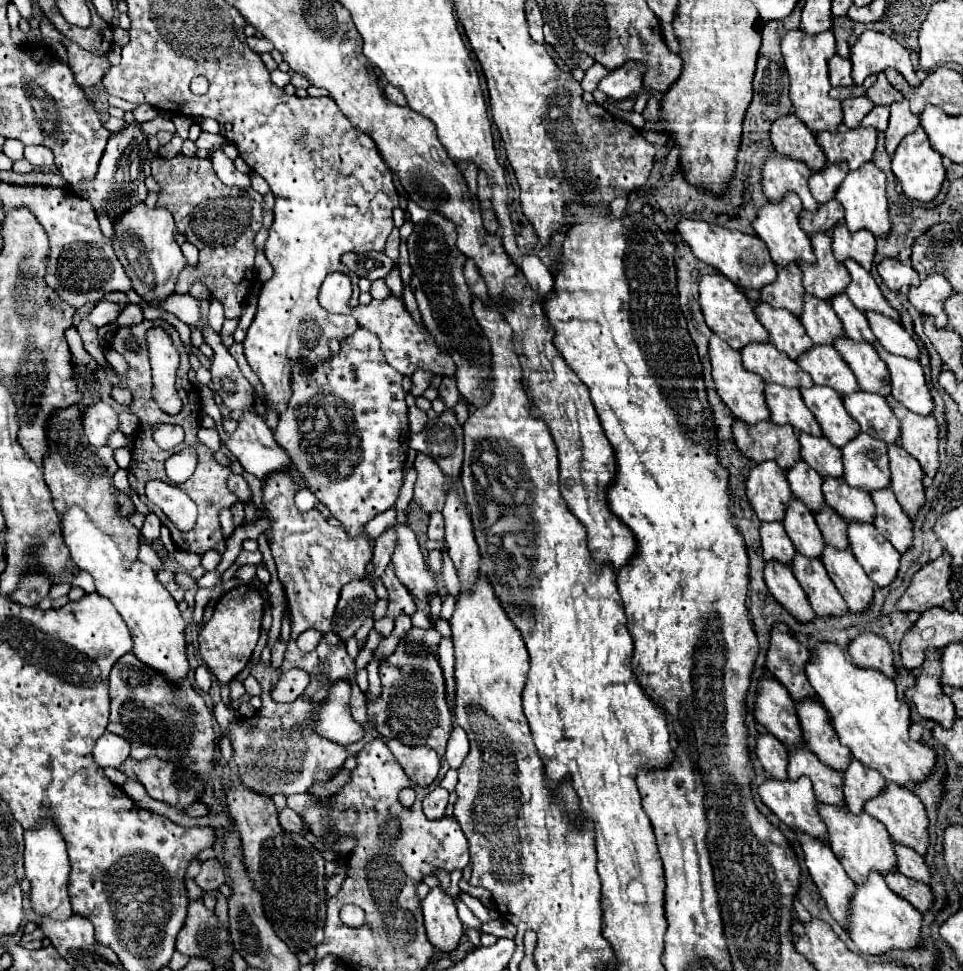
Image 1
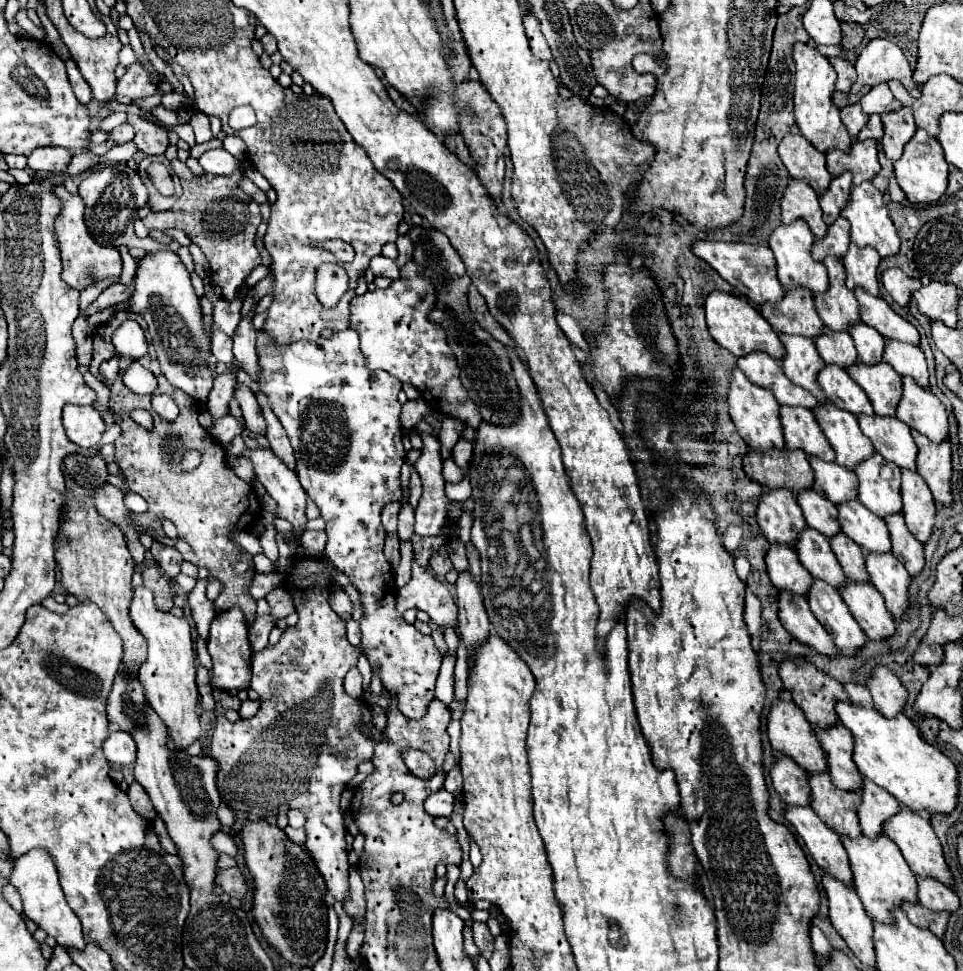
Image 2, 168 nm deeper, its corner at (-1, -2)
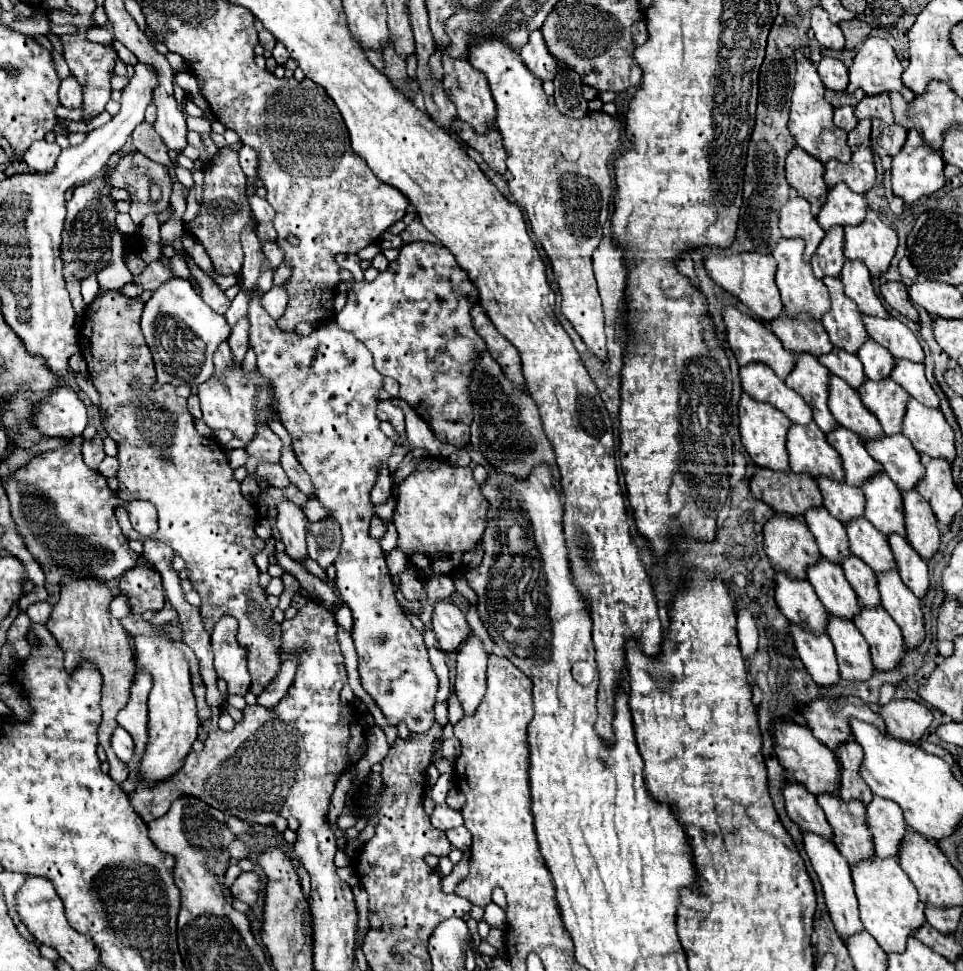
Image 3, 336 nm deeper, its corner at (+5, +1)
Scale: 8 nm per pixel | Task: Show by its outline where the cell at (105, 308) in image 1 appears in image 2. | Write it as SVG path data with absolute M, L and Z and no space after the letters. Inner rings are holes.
M170 249L150 251L136 261L136 289L128 299L126 311L146 317L150 331L154 331L154 347L166 379L196 401L206 403L214 381L214 361L210 353L210 337L204 333L202 327L200 301L194 295L190 273L180 261L180 257Z

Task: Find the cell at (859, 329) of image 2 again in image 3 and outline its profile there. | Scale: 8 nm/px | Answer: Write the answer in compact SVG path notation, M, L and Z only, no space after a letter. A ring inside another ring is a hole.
M868 338L868 342L864 342L864 346L858 350L858 358L864 364L864 374L868 380L890 378L890 370L894 368L894 358L886 348L878 346L872 338Z

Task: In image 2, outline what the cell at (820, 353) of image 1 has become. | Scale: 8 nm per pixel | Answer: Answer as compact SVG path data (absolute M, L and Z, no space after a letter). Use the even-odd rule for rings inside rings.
M826 365L818 373L818 383L820 383L824 395L830 401L834 401L840 409L846 409L854 415L858 415L858 413L874 415L874 409L872 409L866 393L860 389L860 385L856 385L856 381L852 381L852 377L848 377L848 373L842 367Z

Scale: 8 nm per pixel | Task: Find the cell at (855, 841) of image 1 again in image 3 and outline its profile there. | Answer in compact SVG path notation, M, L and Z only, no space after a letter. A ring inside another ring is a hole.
M874 858L872 862L860 862L852 868L852 880L856 898L860 904L860 920L872 938L886 954L906 950L906 940L926 922L922 902L914 890L906 872L898 866L896 858Z

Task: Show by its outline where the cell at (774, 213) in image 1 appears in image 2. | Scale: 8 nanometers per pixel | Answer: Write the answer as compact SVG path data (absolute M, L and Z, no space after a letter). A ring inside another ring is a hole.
M804 219L800 221L792 221L792 225L778 225L772 235L770 235L770 249L774 251L776 257L776 267L778 267L778 279L782 283L784 289L790 287L808 287L814 293L824 293L828 289L828 275L826 275L826 267L820 261L814 261L810 255L810 247L812 247L812 231L808 229L808 223Z

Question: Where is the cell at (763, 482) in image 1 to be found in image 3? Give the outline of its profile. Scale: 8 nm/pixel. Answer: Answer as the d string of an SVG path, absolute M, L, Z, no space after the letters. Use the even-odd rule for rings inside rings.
M774 514L766 522L764 546L772 568L788 578L806 580L806 566L820 554L806 522L786 514Z

